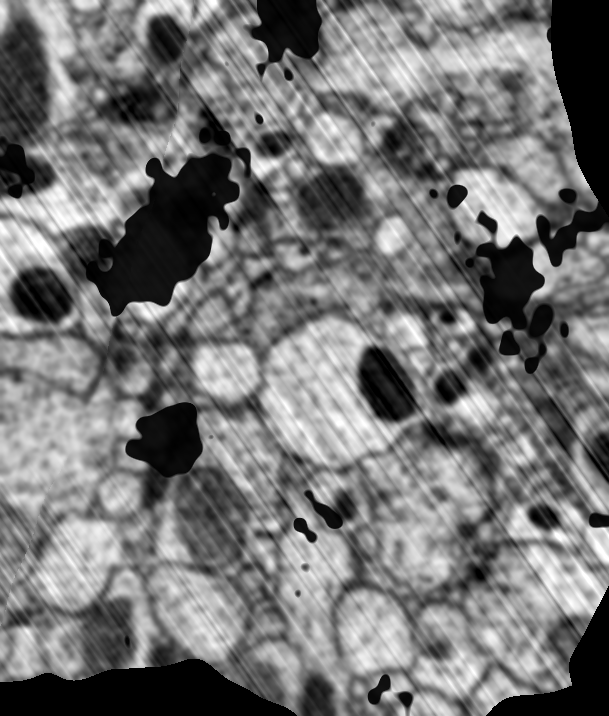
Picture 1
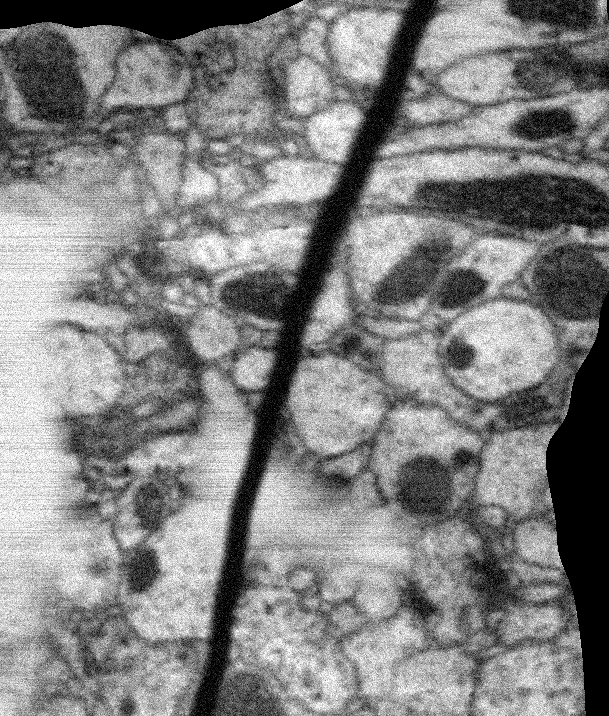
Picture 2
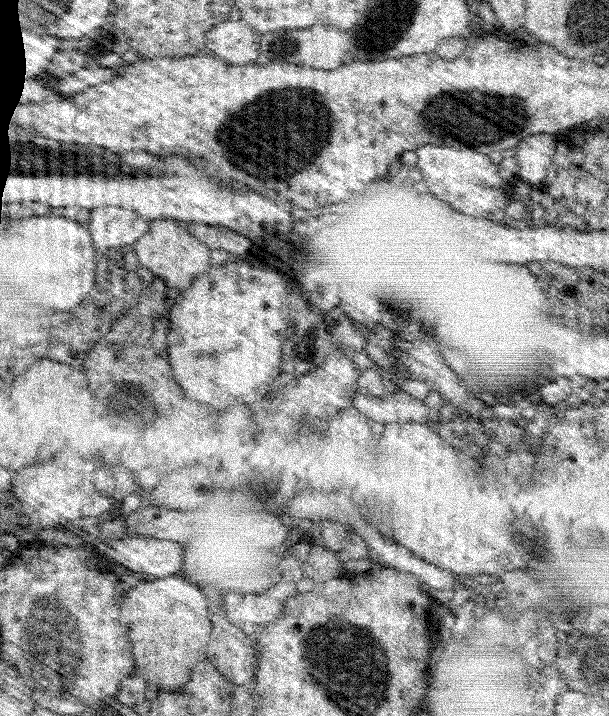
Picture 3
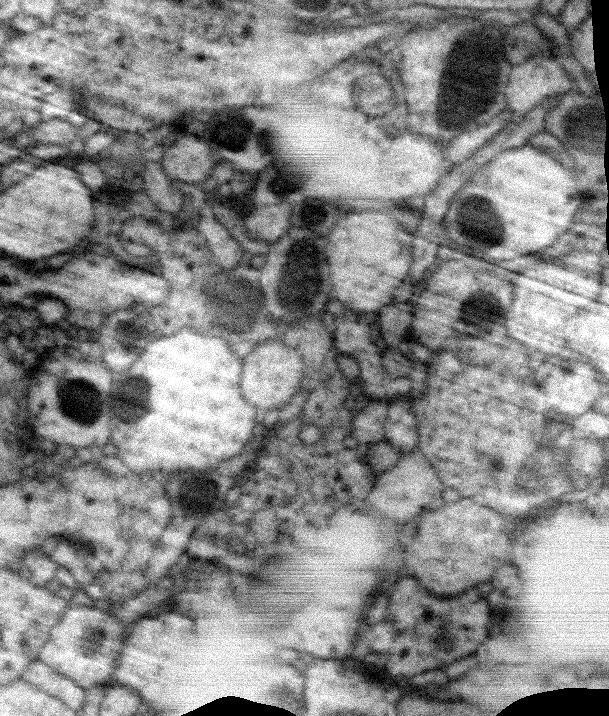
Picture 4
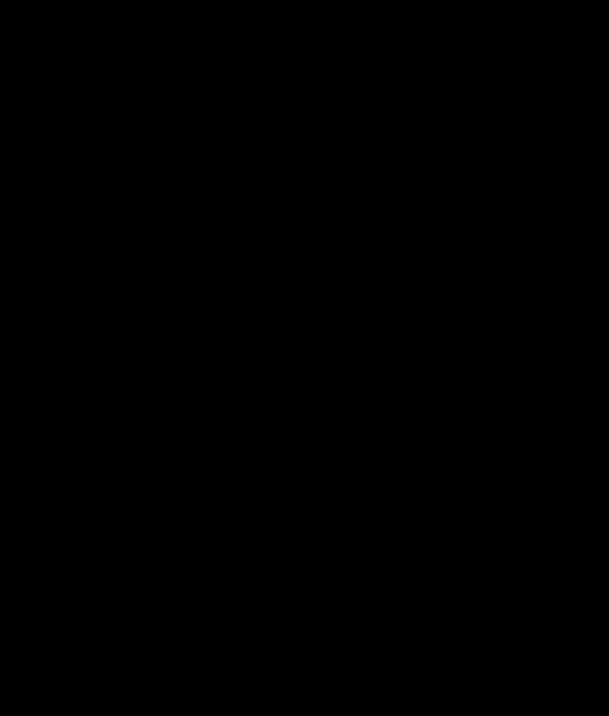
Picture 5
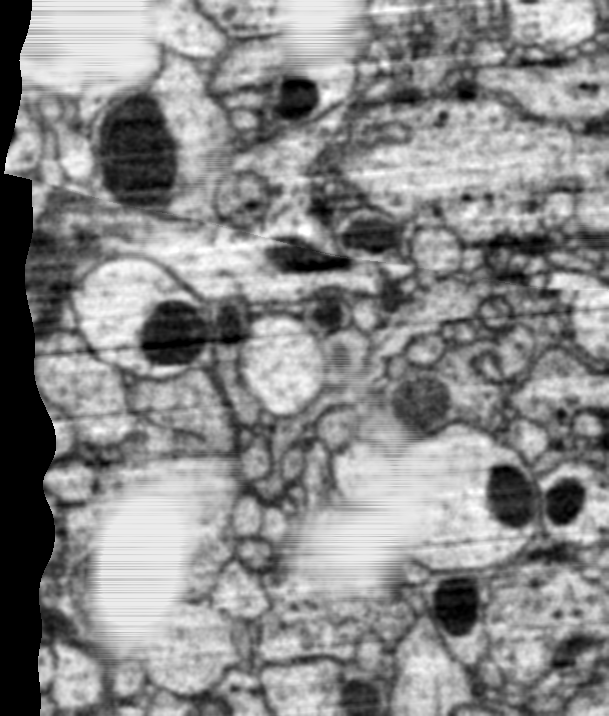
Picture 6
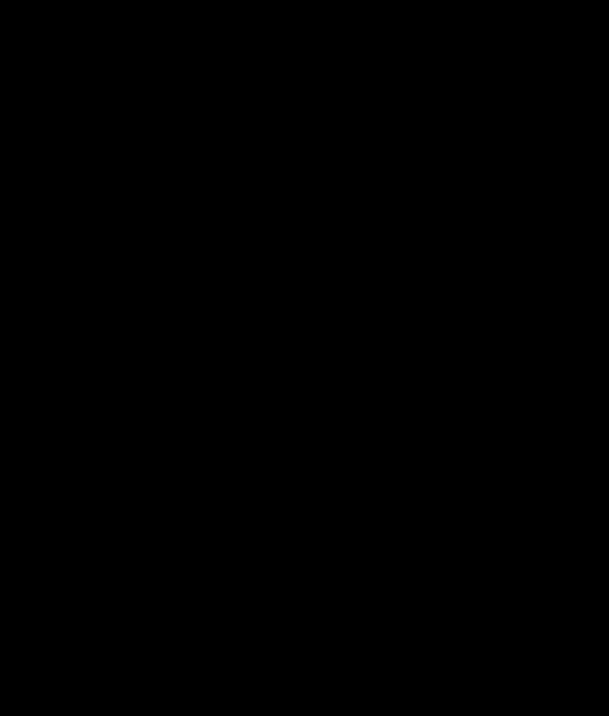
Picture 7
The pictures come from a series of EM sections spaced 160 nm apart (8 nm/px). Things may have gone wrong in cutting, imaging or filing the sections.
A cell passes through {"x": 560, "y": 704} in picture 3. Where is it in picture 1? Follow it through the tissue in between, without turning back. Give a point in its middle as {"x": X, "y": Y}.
{"x": 448, "y": 659}

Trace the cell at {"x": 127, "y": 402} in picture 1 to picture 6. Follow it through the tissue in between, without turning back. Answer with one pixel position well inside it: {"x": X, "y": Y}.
{"x": 247, "y": 523}

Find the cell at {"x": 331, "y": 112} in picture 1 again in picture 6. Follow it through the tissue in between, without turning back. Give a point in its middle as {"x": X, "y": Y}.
{"x": 435, "y": 251}

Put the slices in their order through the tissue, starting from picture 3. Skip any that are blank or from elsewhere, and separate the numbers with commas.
3, 2, 4, 6, 1

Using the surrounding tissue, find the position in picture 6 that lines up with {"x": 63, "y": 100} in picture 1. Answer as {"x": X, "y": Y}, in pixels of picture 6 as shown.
{"x": 184, "y": 146}

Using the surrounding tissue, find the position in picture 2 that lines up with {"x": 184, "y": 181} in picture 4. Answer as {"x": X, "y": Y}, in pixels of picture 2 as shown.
{"x": 203, "y": 338}

